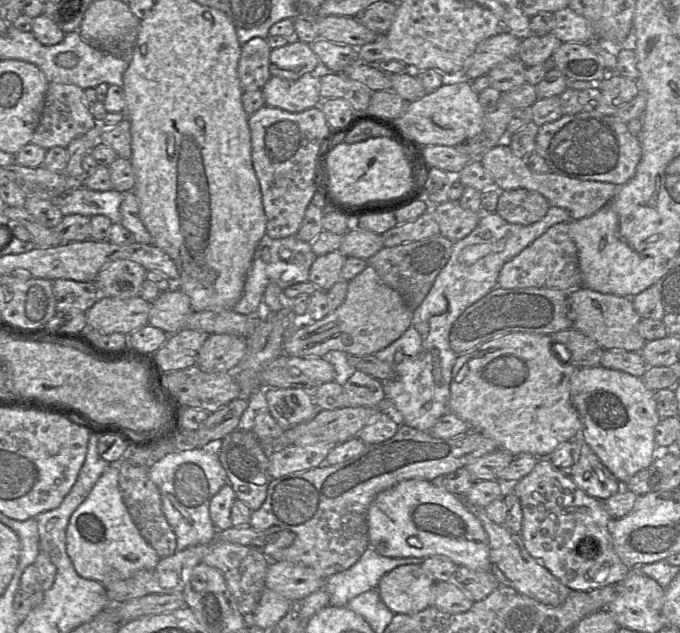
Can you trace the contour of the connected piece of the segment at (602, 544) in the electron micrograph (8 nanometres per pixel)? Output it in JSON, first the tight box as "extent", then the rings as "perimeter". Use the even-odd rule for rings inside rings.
{"extent":[505,458,630,591],"perimeter":[[[541,458],[533,470],[505,488],[519,498],[522,527],[519,535],[528,553],[564,586],[573,591],[589,591],[623,580],[630,571],[617,555],[610,523],[612,517],[603,501],[589,496],[569,475],[558,471],[547,458]]]}

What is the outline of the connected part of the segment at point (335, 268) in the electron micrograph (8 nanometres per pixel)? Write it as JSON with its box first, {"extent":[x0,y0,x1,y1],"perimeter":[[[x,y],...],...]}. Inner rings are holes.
{"extent":[309,250,346,292],"perimeter":[[[339,250],[316,257],[309,271],[309,282],[328,292],[342,279],[346,257]]]}

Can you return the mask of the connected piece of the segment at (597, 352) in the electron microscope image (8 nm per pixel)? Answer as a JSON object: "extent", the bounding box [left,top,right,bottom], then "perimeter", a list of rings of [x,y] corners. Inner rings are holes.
{"extent":[551,328,604,369],"perimeter":[[[570,328],[559,331],[552,334],[551,339],[552,352],[560,362],[568,363],[577,369],[600,364],[604,349],[578,330]]]}

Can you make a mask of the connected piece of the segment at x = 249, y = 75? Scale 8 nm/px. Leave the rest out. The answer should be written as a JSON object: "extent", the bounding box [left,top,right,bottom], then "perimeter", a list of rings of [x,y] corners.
{"extent":[238,37,271,91],"perimeter":[[[254,37],[242,44],[238,74],[244,91],[261,90],[271,77],[270,48],[267,39]]]}

